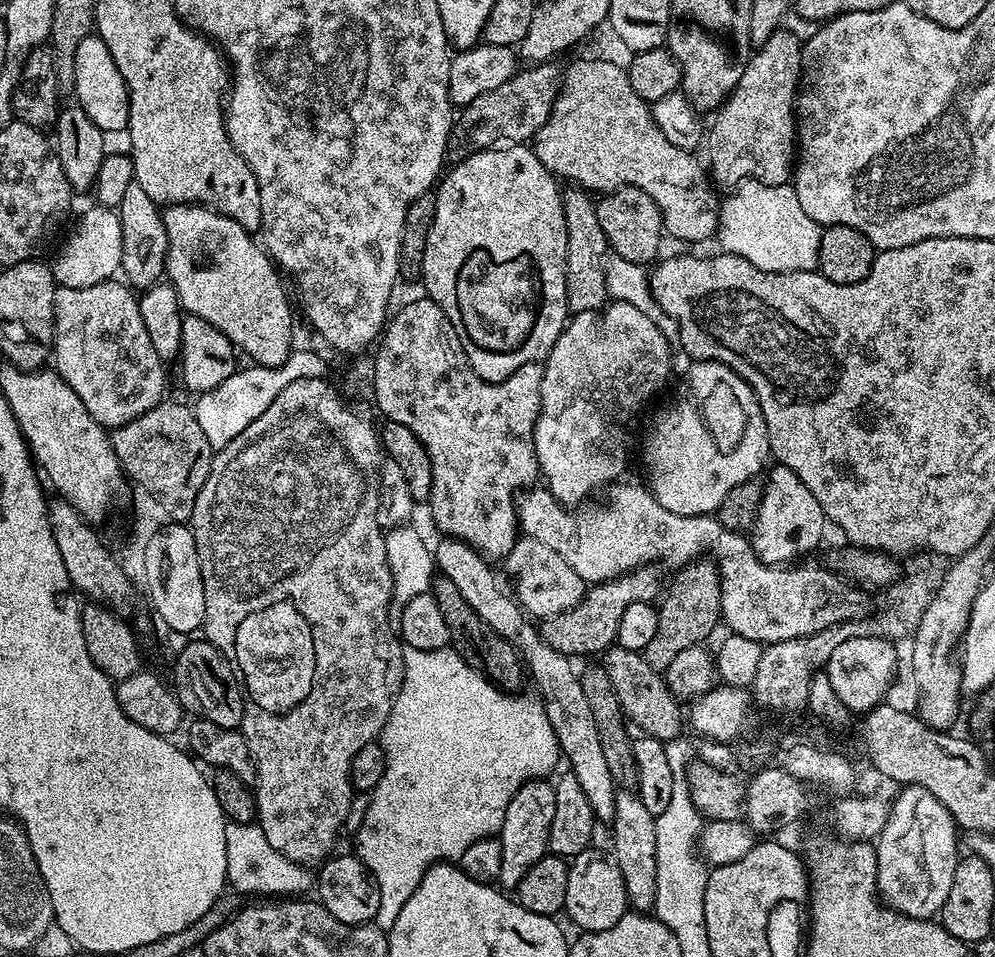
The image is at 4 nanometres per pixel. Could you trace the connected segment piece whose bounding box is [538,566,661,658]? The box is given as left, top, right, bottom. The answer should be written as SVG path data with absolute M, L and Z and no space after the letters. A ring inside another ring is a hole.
M644 566L616 579L593 583L585 591L584 599L573 608L539 621L540 637L554 646L554 650L569 658L592 656L595 652L607 653L616 644L618 622L622 622L622 613L626 611L626 606L634 602L652 602L661 595L660 582L649 570L649 567Z

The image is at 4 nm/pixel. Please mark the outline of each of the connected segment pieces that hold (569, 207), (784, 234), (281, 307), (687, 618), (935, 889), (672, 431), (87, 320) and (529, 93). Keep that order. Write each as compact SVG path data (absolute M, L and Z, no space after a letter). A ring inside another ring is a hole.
M572 186L563 193L566 218L566 274L568 275L568 307L573 313L601 309L609 299L605 265L610 259L608 236L598 222L593 193L580 186Z
M746 180L719 207L720 222L717 225L717 239L725 253L740 255L764 272L813 271L818 266L819 244L822 228L810 218L798 201L796 189L790 184L768 185L756 180Z
M173 204L163 209L162 215L168 235L166 276L176 289L183 311L214 325L239 351L241 348L252 359L249 361L265 368L278 368L285 364L289 352L294 348L292 308L288 305L288 296L284 293L283 286L280 285L281 273L268 252L257 241L257 245L252 241L253 233L236 220L203 204ZM184 240L204 243L204 252L196 253L184 248Z
M697 559L685 564L675 574L676 581L672 589L659 601L658 604L658 631L650 641L650 646L644 648L644 660L655 672L664 674L670 664L682 650L704 642L708 635L721 623L720 614L720 582L719 567L711 559Z
M905 785L899 792L898 798L891 803L888 820L876 840L876 888L885 905L893 911L916 919L931 919L945 904L960 861L956 840L958 826L941 802L925 787Z
M697 360L692 366L693 368L688 372L688 381L684 384L684 397L677 404L670 405L665 412L658 413L652 420L652 429L644 436L644 464L648 467L648 480L652 483L650 491L658 503L674 514L702 516L715 513L716 508L722 502L722 498L726 498L726 494L730 494L730 490L734 490L734 486L753 479L757 475L756 471L763 466L764 459L769 459L770 443L768 441L768 425L765 423L764 412L760 408L756 391L740 373L728 368L719 360Z
M111 278L82 289L57 287L55 360L56 373L66 382L66 386L70 386L70 390L74 390L74 394L78 394L90 418L97 420L105 430L129 424L165 399L165 361L160 360L154 342L147 333L137 293L119 279Z
M540 62L529 67L532 68L529 72L517 71L515 76L498 86L498 90L490 90L463 105L448 132L447 155L453 161L459 162L467 156L473 156L475 152L499 145L501 141L531 141L540 127L548 121L552 104L558 95L558 81L562 72L554 65L552 62Z

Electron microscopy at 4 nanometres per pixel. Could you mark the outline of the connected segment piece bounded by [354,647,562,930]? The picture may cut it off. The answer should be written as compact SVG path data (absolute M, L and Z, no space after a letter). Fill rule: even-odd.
M404 648L404 680L398 685L398 691L395 693L392 709L382 733L384 773L367 797L367 800L369 799L368 809L364 812L360 833L356 836L355 855L375 876L376 884L380 888L380 909L376 915L375 923L385 930L391 930L394 926L406 898L410 898L410 894L432 865L459 861L460 856L472 843L488 837L495 837L502 826L502 818L506 814L506 806L510 802L510 798L514 798L514 794L524 785L525 780L547 777L549 775L547 772L559 760L562 760L556 732L552 729L552 723L548 720L545 706L539 699L531 700L528 696L516 696L520 694L509 694L507 691L501 690L488 679L487 675L481 674L479 671L476 673L458 653L452 651L448 648L438 648L429 652L418 648ZM464 736L476 736L476 756L472 756L472 748L456 748L456 744L460 744L460 740L464 740Z

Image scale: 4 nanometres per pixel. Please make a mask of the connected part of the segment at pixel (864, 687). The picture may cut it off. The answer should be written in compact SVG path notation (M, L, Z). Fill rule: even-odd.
M879 634L871 636L855 636L853 640L842 642L834 650L826 661L826 671L830 678L830 683L834 688L841 702L848 708L849 713L867 714L869 710L875 708L877 704L885 699L888 687L892 684L892 679L896 676L896 652L892 649L893 641Z

